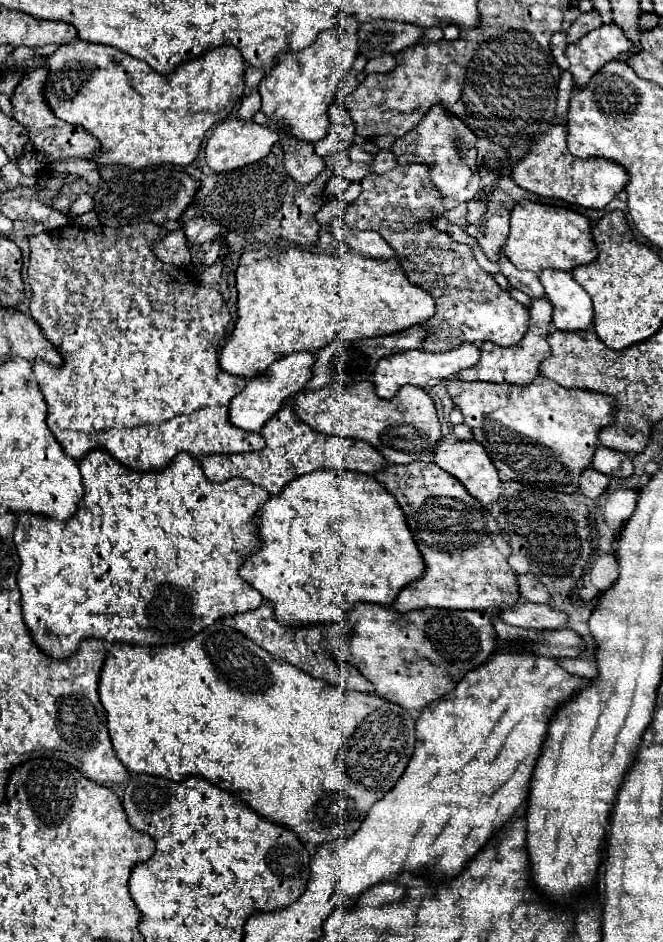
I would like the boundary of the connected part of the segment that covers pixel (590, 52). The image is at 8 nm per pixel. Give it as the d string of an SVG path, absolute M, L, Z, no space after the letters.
M602 24L590 34L584 34L578 42L568 44L566 48L574 84L586 86L588 78L592 78L592 74L596 74L606 62L626 56L632 48L634 42L614 24Z

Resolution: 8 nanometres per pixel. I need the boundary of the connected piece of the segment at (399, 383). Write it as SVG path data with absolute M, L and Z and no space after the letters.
M462 342L458 348L450 352L426 352L426 350L406 350L398 352L386 358L380 358L376 372L374 372L374 384L376 384L376 394L380 398L392 398L404 384L420 386L424 388L430 378L450 378L458 374L464 368L474 366L480 360L480 350L474 342Z

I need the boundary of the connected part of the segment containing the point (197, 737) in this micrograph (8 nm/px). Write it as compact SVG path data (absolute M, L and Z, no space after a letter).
M212 624L198 632L196 636L170 644L170 646L138 646L138 644L126 644L126 642L114 642L108 648L102 672L100 672L100 684L98 694L102 700L102 706L108 714L108 734L114 744L114 752L118 760L136 774L152 774L152 776L164 776L170 780L184 780L188 776L200 776L224 790L240 794L248 806L252 806L258 814L262 814L268 820L280 822L286 828L292 828L304 844L320 846L322 842L330 842L336 838L350 838L362 824L366 812L370 806L380 800L402 776L408 760L414 752L414 718L398 704L388 702L380 696L346 690L336 684L328 684L320 678L312 678L298 670L296 666L282 662L282 658L274 658L254 642L248 642L248 638L224 624Z

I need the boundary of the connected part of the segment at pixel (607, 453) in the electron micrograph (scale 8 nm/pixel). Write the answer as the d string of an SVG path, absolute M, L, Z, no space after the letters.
M598 446L592 458L592 468L604 472L610 478L626 478L634 474L632 468L632 460L628 454L618 452L618 450L610 450L604 446Z

